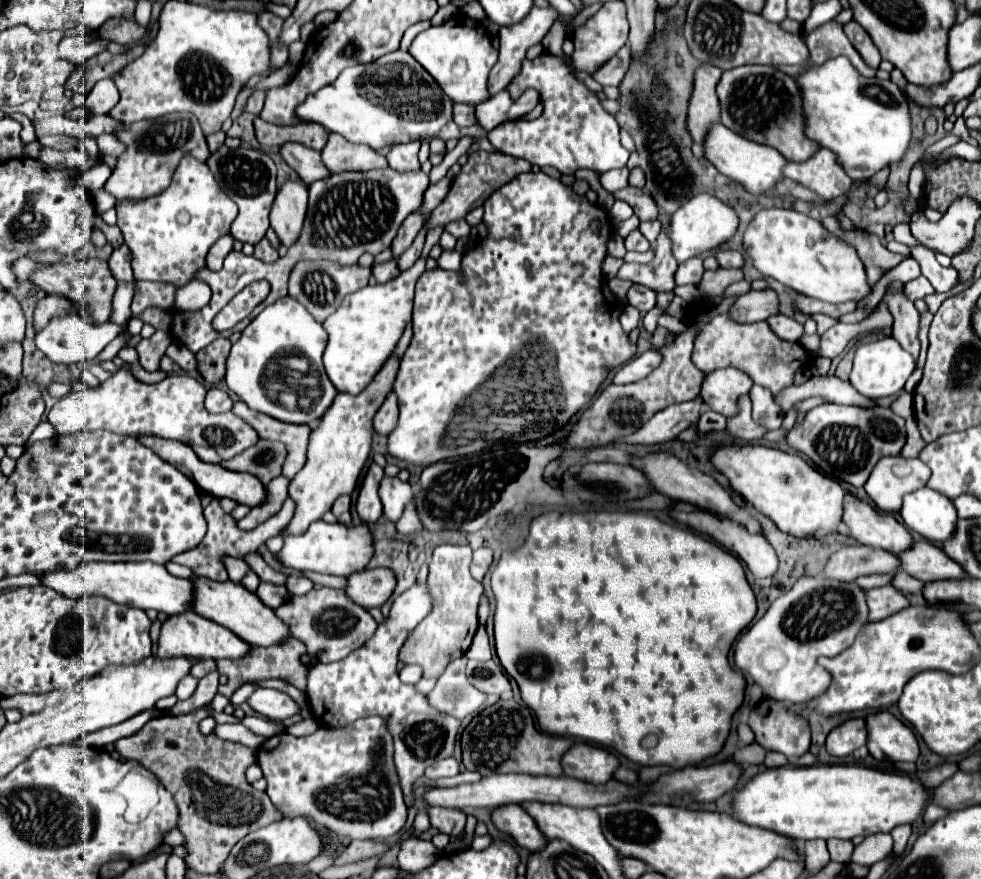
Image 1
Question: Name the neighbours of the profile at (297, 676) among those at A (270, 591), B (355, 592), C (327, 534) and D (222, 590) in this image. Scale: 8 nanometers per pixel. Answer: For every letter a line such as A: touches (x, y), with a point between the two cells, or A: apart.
A: apart
B: apart
C: apart
D: touches (272, 645)

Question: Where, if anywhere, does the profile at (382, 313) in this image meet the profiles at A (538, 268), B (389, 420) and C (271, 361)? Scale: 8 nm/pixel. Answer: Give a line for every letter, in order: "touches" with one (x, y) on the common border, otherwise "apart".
A: touches (413, 295)
B: apart
C: touches (322, 360)

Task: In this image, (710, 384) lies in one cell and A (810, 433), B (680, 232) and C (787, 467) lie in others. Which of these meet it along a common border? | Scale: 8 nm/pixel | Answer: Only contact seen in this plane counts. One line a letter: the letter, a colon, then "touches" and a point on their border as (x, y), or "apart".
A: apart
B: apart
C: apart

